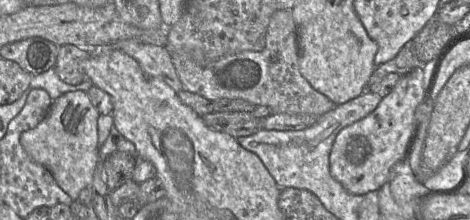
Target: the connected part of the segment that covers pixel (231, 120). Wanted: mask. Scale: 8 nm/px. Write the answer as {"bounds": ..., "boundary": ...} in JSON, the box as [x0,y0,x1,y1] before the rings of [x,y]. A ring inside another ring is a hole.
{"bounds":[202,111,264,139],"boundary":[[[247,111],[214,112],[202,118],[210,129],[229,134],[235,139],[253,135],[263,130],[264,125],[264,119],[257,118]]]}

